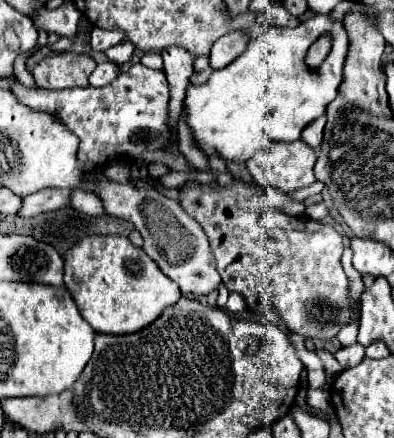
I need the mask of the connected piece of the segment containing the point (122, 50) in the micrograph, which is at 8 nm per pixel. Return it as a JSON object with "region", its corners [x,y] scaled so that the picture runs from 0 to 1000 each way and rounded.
{"region":[[[320,94],[320,98],[305,98],[305,103],[294,103],[294,107],[279,107],[279,112],[269,116],[269,126],[274,126],[279,139],[310,148],[310,144],[320,144],[320,139],[335,130],[335,116],[340,116],[340,103],[335,103],[330,94]]]}

